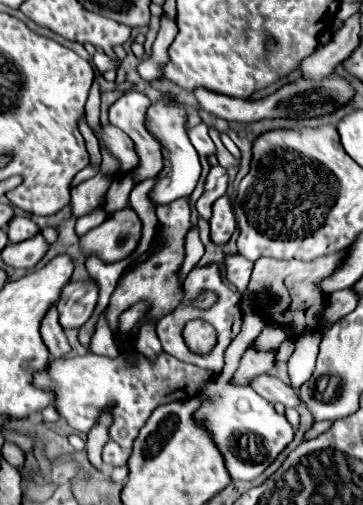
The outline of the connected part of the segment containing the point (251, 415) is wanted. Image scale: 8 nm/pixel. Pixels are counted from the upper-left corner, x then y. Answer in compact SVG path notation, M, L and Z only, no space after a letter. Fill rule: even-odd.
M252 311L248 315L244 315L242 323L242 333L230 343L225 351L225 365L222 373L214 375L200 391L202 395L202 405L198 407L198 411L194 413L196 423L206 429L212 437L212 441L216 443L216 447L220 449L224 463L226 463L226 471L230 475L232 481L252 481L258 475L262 475L262 471L278 457L278 453L292 441L294 437L294 429L292 425L286 421L284 415L276 413L276 409L262 399L252 387L248 385L236 385L232 383L234 371L239 367L240 359L248 347L248 341L252 341L254 337L260 335L264 327L264 319L260 313ZM240 439L254 439L254 457L244 459L240 453Z

